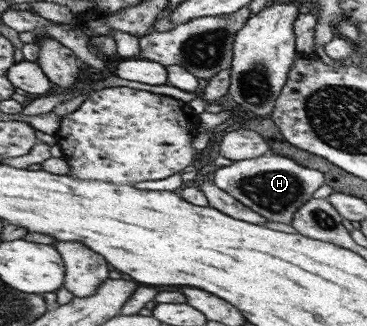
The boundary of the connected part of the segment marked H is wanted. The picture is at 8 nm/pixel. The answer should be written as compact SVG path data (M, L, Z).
M268 153L233 161L228 167L221 167L214 172L213 183L267 221L284 221L286 225L290 225L298 208L312 199L312 193L324 185L324 175L320 171L302 167L300 164L292 158Z

